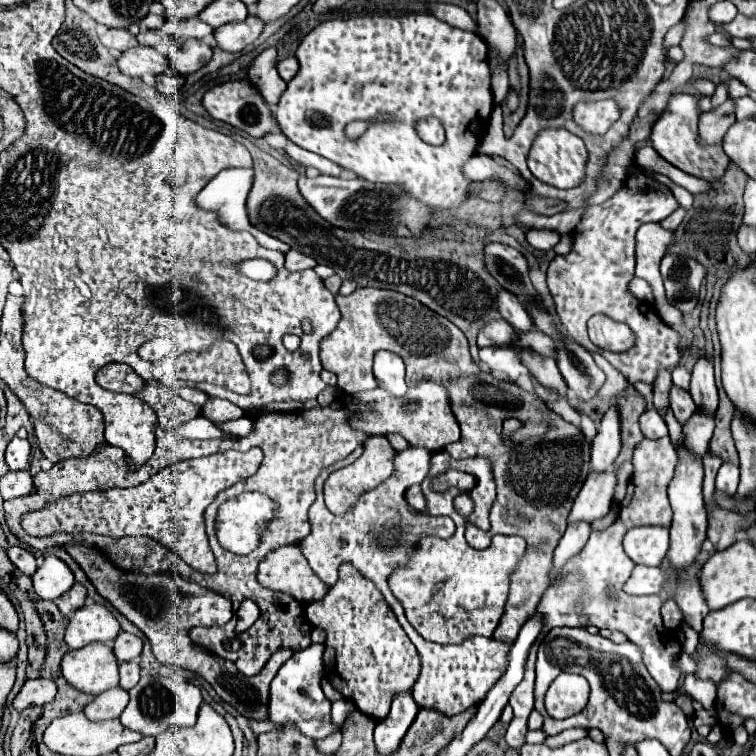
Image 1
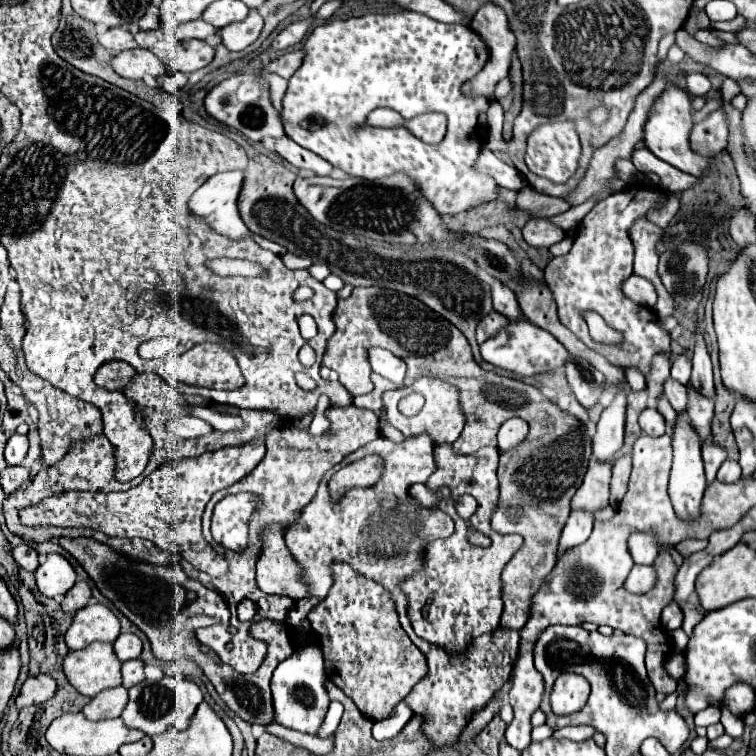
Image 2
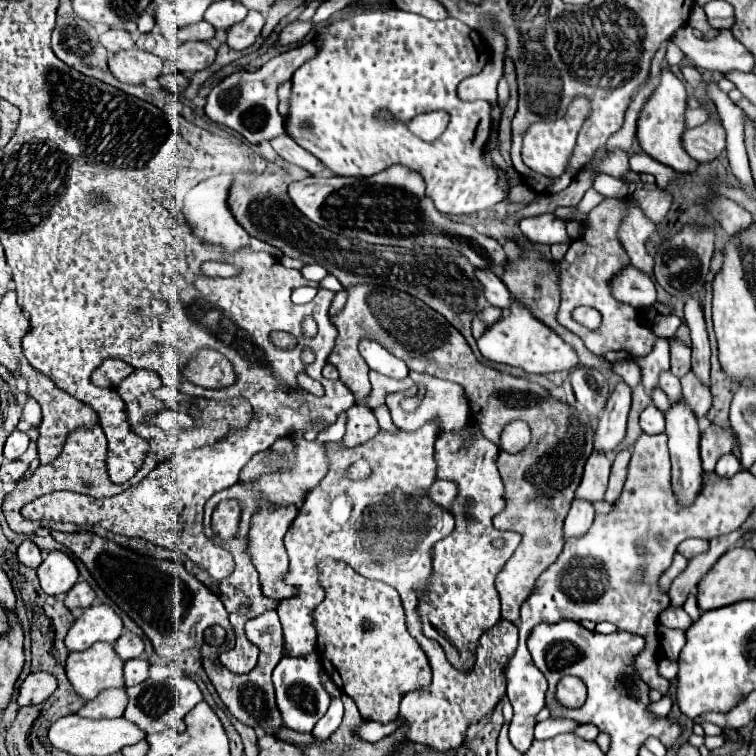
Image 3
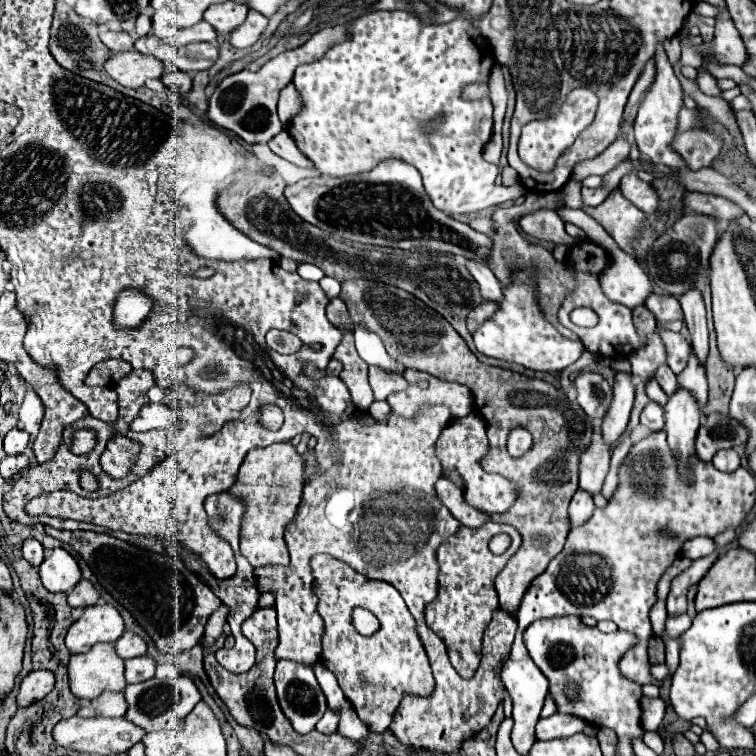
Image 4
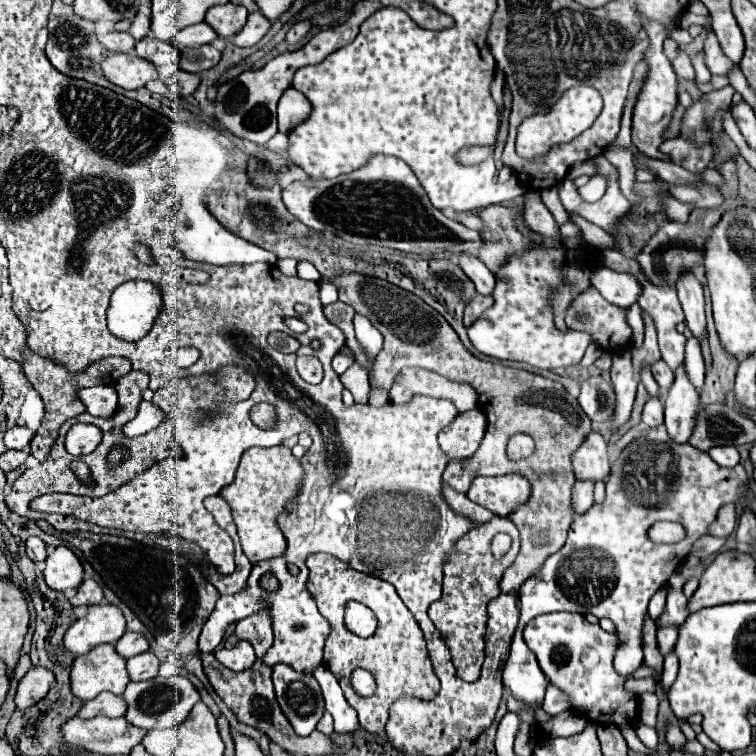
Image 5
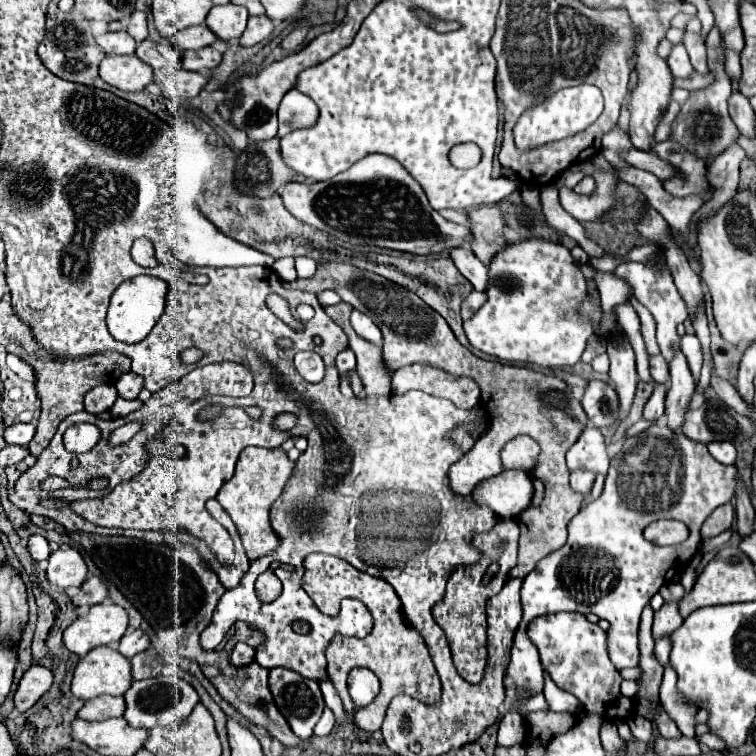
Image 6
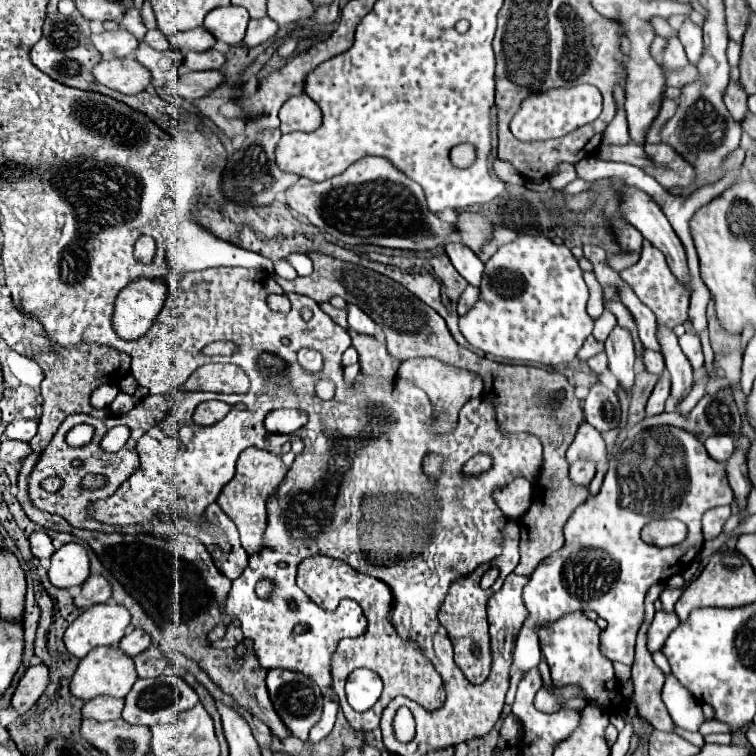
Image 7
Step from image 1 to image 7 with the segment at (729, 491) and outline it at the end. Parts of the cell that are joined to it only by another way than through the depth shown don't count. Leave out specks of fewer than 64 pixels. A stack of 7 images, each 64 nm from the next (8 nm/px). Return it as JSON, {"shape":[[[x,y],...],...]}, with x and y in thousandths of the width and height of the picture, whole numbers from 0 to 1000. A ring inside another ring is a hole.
{"shape":[[[939,577],[931,590],[937,601],[950,611],[960,611],[971,601],[971,585],[966,577]]]}

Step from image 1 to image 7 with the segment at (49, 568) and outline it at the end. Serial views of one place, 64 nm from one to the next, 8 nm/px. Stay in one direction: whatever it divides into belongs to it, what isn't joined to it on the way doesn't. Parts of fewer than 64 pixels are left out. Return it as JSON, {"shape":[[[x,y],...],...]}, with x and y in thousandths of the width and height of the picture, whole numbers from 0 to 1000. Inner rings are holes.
{"shape":[[[85,720],[69,733],[69,749],[63,754],[63,765],[74,778],[108,775],[108,770],[119,762],[116,733],[108,720]]]}

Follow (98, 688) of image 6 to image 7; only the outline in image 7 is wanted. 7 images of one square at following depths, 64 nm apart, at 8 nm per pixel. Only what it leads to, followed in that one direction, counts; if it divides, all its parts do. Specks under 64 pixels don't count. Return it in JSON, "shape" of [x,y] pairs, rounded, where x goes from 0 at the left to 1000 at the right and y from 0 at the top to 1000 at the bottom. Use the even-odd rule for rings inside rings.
{"shape":[[[130,854],[130,857],[122,857],[106,873],[106,878],[95,894],[95,902],[93,902],[93,915],[106,926],[122,926],[135,918],[143,918],[151,923],[164,923],[180,899],[183,899],[183,894],[177,886],[177,873],[172,868],[167,868],[159,857]]]}

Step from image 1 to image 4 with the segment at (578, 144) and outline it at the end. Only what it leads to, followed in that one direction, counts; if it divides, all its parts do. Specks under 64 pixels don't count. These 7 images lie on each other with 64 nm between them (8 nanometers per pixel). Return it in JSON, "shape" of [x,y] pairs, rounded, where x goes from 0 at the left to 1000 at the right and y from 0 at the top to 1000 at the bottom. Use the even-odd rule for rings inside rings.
{"shape":[[[762,116],[751,124],[746,140],[741,143],[741,148],[735,153],[730,153],[730,161],[701,161],[690,169],[690,180],[688,180],[688,209],[690,214],[701,217],[706,225],[714,228],[730,228],[730,222],[735,222],[735,212],[741,204],[746,204],[749,196],[754,196],[759,190],[759,185],[765,183],[765,177],[786,159],[788,151],[788,140],[791,140],[791,130],[786,127],[786,122],[775,119],[775,116]]]}

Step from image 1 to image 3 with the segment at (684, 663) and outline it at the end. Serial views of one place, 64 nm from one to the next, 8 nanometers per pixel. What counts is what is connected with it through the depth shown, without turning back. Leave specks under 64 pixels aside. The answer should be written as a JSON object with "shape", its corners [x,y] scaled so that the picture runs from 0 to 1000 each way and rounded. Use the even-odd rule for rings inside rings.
{"shape":[[[878,869],[870,876],[870,890],[884,899],[892,899],[897,890],[897,877]]]}

